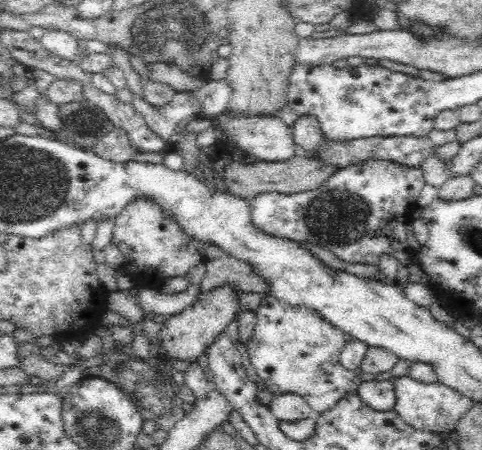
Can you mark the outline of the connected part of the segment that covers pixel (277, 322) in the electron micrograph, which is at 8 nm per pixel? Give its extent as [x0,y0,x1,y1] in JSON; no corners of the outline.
[244,291,362,415]

